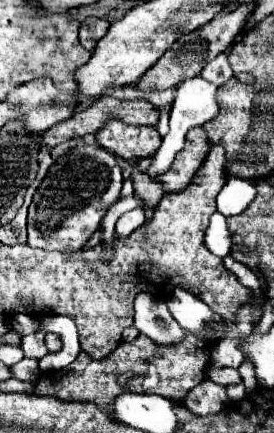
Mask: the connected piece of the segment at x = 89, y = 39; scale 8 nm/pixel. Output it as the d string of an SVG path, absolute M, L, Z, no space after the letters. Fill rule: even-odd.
M98 17L84 19L82 25L80 25L80 43L82 43L82 47L92 51L96 47L96 43L100 41L100 37L106 35L108 27L110 27L110 21L106 21L106 19L98 19Z

